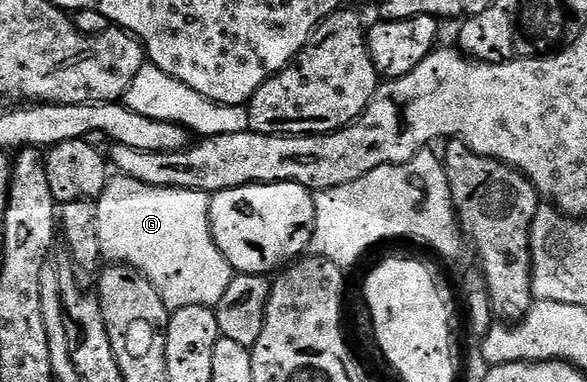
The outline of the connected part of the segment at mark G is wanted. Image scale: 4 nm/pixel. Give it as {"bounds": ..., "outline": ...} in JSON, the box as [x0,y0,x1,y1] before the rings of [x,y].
{"bounds":[98,175,234,310],"outline":[[[122,175],[109,179],[98,198],[103,255],[144,273],[170,310],[182,306],[215,308],[234,275],[212,237],[207,207],[200,206],[196,212],[196,200],[198,193],[189,188],[159,188]]]}

